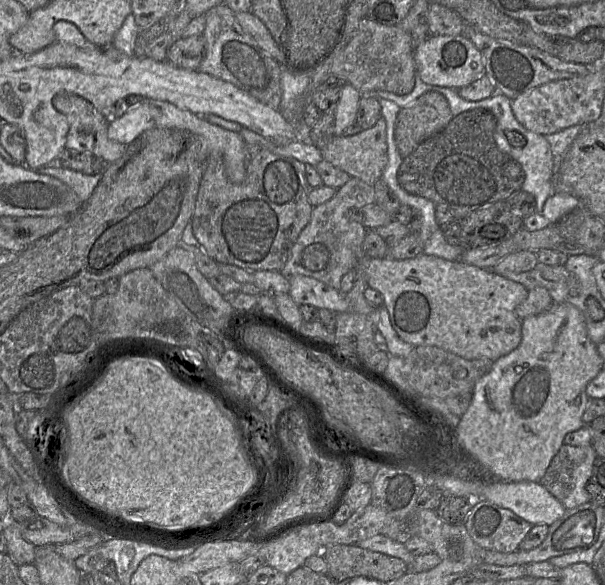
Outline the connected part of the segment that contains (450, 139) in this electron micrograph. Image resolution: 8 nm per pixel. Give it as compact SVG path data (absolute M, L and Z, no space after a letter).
M474 109L453 116L439 133L422 142L409 156L402 159L397 172L400 186L410 194L424 197L448 208L455 219L464 220L473 211L497 201L508 200L522 189L525 172L521 164L501 151L495 141L497 119L486 109Z

